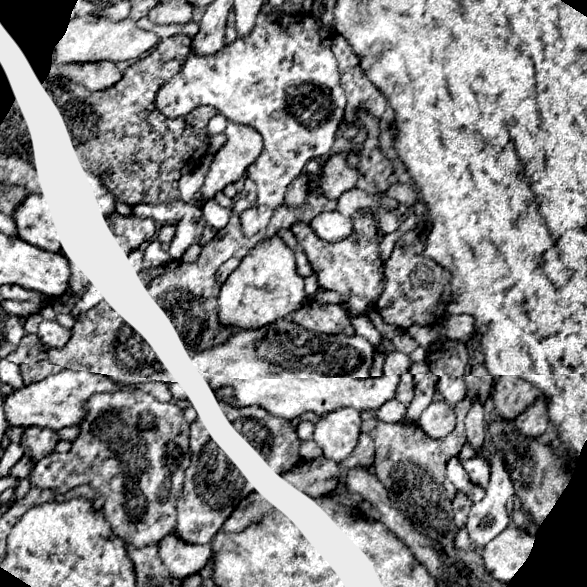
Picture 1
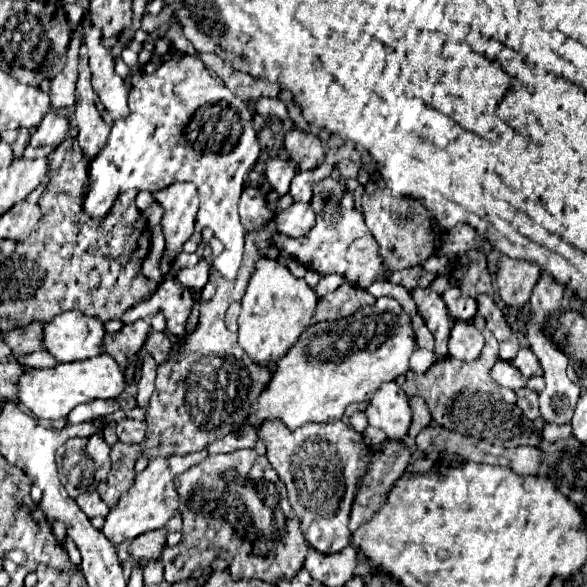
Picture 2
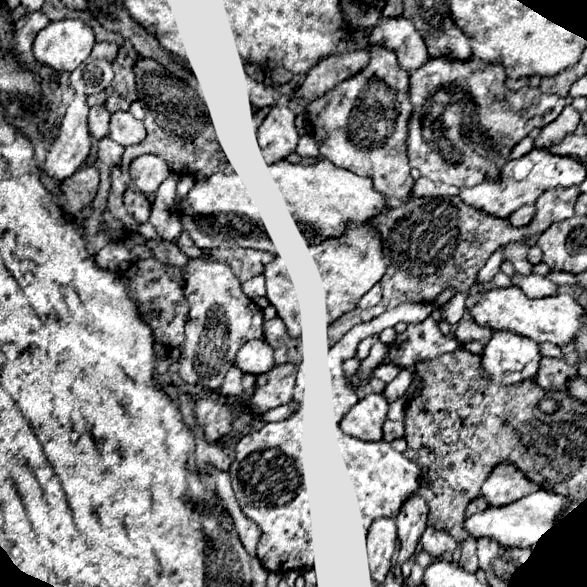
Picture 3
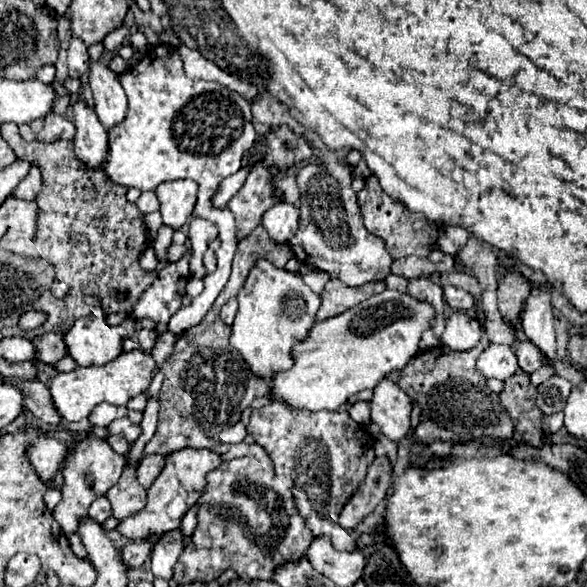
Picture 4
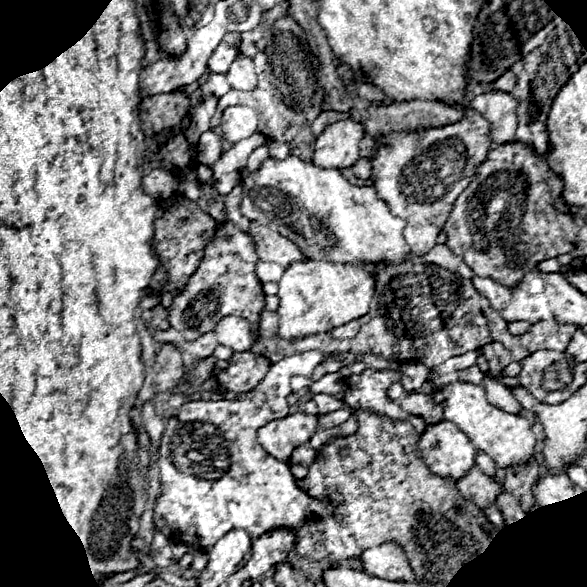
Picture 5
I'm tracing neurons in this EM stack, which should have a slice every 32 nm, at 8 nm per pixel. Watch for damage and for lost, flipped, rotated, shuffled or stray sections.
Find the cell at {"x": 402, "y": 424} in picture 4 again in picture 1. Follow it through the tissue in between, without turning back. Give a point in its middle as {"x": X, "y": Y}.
{"x": 336, "y": 434}

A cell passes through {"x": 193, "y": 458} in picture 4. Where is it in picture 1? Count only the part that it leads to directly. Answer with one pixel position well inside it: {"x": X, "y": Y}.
{"x": 56, "y": 402}

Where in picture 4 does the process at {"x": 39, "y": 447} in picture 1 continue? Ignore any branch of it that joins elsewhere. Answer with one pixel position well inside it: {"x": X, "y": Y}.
{"x": 137, "y": 553}

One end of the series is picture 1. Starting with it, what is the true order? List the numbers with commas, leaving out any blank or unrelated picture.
1, 2, 5, 3, 4

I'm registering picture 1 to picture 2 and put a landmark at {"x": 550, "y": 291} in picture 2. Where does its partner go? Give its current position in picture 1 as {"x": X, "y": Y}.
{"x": 536, "y": 424}

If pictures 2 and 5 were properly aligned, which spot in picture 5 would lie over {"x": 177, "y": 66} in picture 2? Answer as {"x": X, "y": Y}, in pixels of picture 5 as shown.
{"x": 168, "y": 516}

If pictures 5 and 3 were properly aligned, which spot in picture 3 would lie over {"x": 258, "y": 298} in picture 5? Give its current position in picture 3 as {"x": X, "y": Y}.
{"x": 256, "y": 316}

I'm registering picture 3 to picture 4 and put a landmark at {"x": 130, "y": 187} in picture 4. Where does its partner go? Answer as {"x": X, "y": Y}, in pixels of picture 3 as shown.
{"x": 399, "y": 452}

